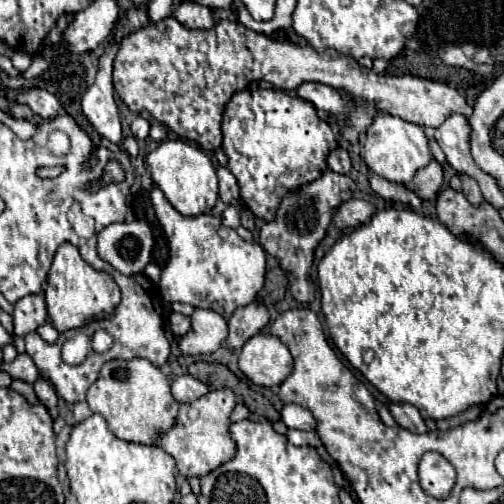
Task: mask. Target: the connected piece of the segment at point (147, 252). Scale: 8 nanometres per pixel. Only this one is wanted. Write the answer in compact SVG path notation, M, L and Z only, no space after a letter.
M118 222L98 234L98 254L122 274L138 274L152 256L152 230L146 222Z

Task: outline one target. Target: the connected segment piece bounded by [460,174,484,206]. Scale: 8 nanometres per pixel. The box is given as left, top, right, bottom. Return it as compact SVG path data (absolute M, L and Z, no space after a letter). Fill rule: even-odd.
M460 174L460 180L462 180L462 192L464 192L464 196L470 200L470 204L474 204L474 206L482 204L484 198L482 198L482 192L480 192L476 180L472 180L472 178L466 176L466 174Z

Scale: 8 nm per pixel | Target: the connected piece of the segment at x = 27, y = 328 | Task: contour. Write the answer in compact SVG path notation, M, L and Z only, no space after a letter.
M30 294L16 302L14 306L14 332L16 336L24 336L36 330L40 324L48 320L46 302L42 294Z

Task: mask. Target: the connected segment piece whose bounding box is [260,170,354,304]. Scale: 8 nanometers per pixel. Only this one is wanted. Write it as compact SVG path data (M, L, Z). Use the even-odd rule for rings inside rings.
M326 170L318 180L304 184L296 190L290 190L280 200L280 208L276 210L276 216L272 222L264 222L260 228L260 244L266 253L278 259L280 265L289 276L290 294L300 304L310 304L314 300L314 284L310 280L310 250L316 250L318 242L324 238L326 228L332 222L334 212L340 204L348 202L352 198L354 182L344 174L334 174L332 170Z

